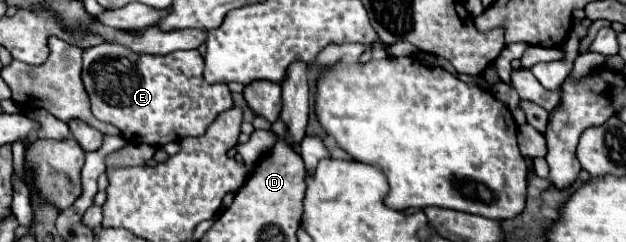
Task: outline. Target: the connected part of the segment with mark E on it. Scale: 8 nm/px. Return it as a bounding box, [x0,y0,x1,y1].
[82,43,232,147]

